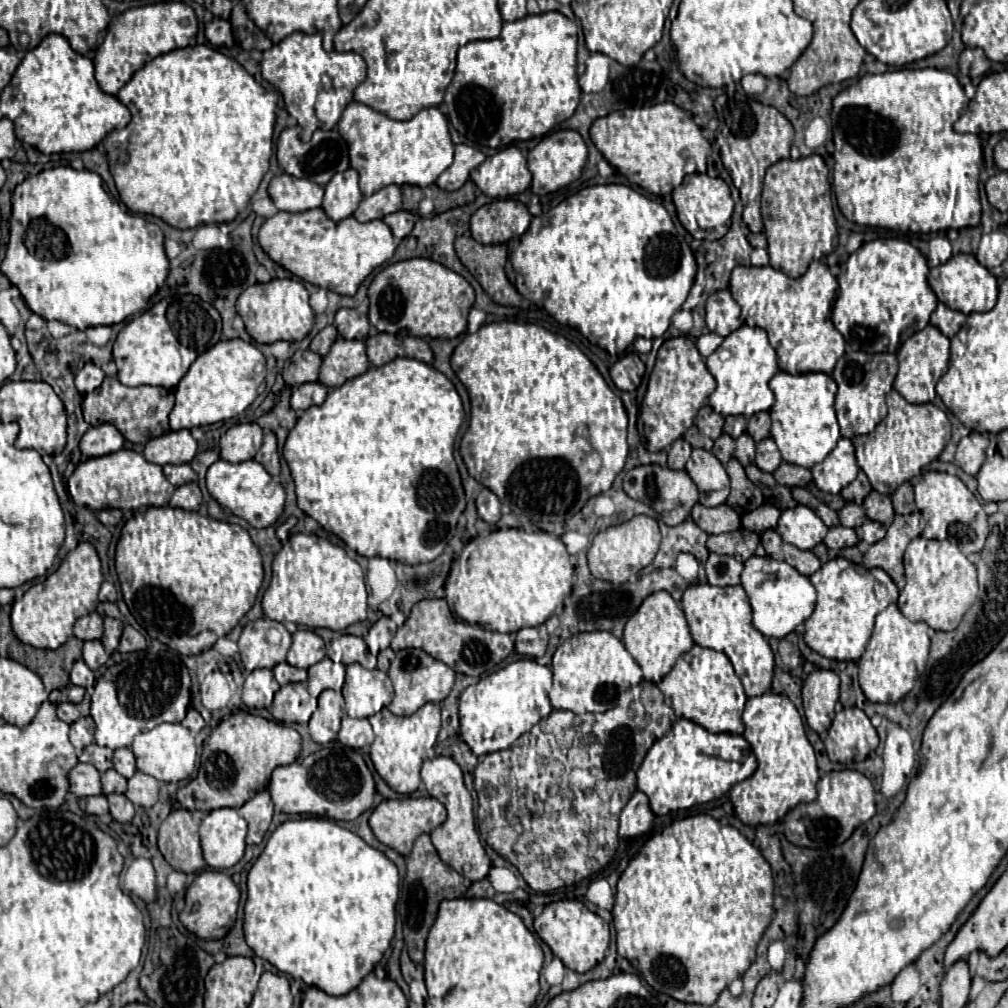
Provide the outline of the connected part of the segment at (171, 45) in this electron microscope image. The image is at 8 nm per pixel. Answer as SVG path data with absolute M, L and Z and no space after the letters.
M166 1L166 3L152 3L152 5L140 5L132 7L124 13L120 13L106 31L104 41L96 49L94 67L96 67L96 81L104 93L116 95L138 71L144 63L152 61L154 57L188 47L192 39L198 33L198 19L190 5L178 3L178 1Z

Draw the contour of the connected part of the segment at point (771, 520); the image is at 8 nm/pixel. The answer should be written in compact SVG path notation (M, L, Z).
M762 505L742 517L742 527L754 533L764 533L768 529L774 529L780 519L780 509L774 505Z

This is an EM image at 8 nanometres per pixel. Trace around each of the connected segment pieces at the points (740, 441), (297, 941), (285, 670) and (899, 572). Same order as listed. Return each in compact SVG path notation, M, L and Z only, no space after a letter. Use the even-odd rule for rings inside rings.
M742 433L742 437L736 439L734 457L736 457L744 467L750 465L750 463L754 463L754 457L756 457L756 443L754 443L754 439L752 439L748 433Z
M322 817L286 821L270 835L248 873L248 899L244 907L246 943L278 971L302 979L306 985L314 985L328 995L346 995L376 967L390 947L398 893L398 867L356 833Z
M286 661L278 663L272 671L274 671L274 677L280 685L286 685L286 683L292 683L292 681L306 681L306 669L292 667Z
M919 511L909 515L896 515L894 523L888 527L888 533L882 541L870 545L870 549L864 553L864 567L880 567L884 569L898 589L904 587L904 565L902 555L908 543L922 533L924 521Z

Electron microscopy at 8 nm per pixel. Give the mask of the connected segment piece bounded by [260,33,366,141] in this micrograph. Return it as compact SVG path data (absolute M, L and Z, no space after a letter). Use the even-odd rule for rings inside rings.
M292 33L264 51L260 65L262 77L282 93L288 113L302 127L302 141L308 141L316 129L330 131L338 123L344 107L352 101L354 89L366 79L366 63L358 53L328 53L322 49L320 35L306 33Z

